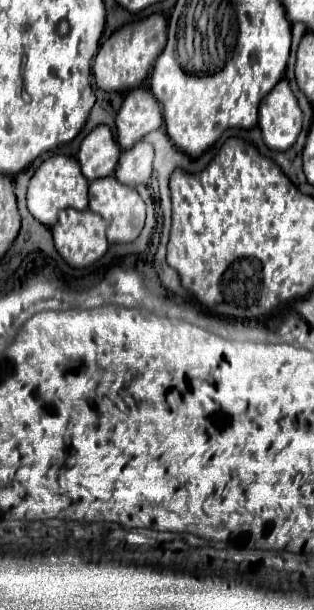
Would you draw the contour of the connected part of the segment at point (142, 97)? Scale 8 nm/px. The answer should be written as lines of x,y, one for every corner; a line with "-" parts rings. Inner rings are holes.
146,87
132,89
116,117
118,143
122,149
136,145
146,133
162,127
162,107

